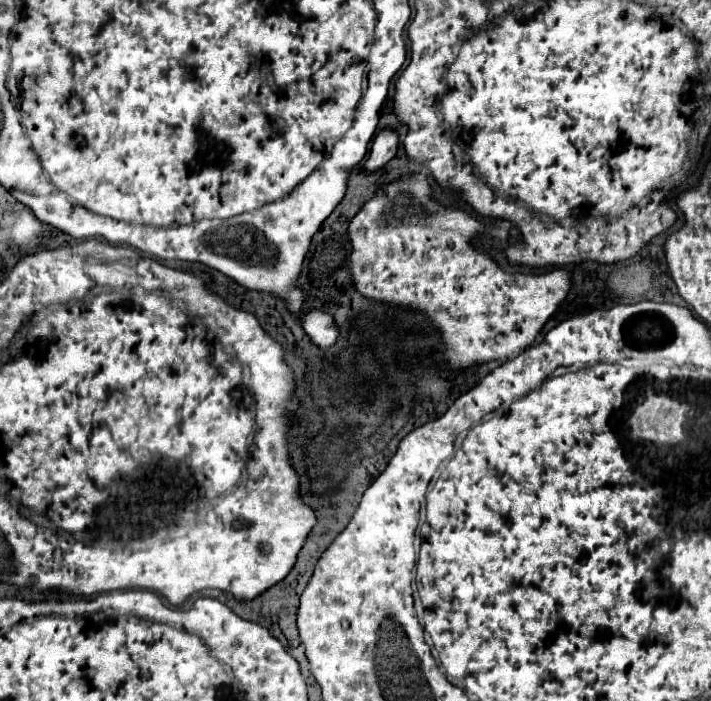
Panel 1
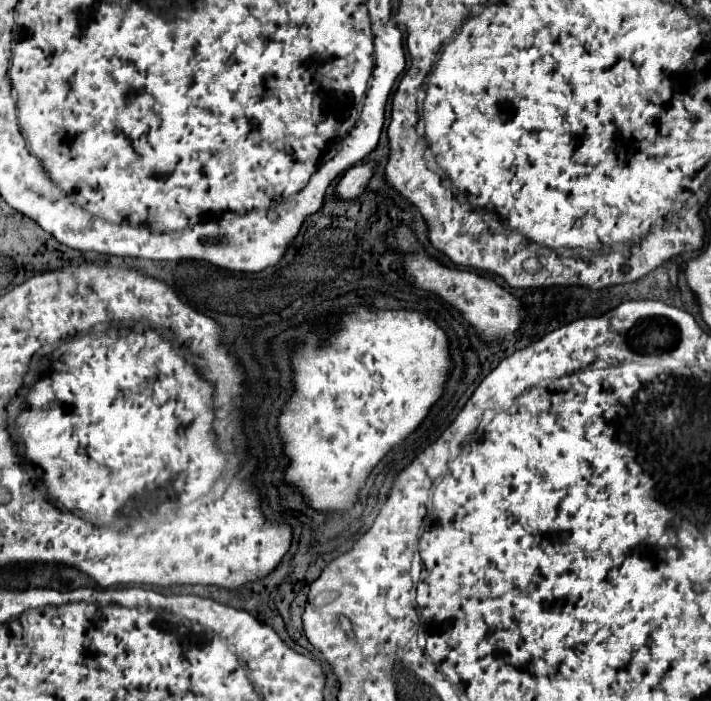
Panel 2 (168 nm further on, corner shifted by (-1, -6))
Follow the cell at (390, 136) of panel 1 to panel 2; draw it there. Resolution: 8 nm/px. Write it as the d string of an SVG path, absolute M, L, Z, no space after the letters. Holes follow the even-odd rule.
M369 162L369 164L357 164L349 168L339 180L339 184L335 186L335 196L339 200L351 200L351 198L361 196L369 184L369 178L373 176L373 166L375 164Z

